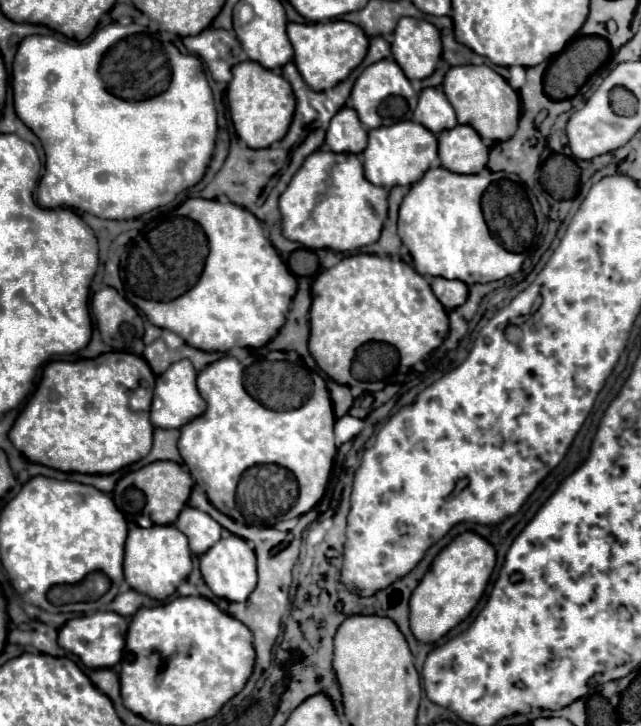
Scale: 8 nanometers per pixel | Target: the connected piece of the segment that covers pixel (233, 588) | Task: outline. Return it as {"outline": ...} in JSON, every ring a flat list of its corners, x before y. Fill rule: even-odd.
{"outline":[[224,530,222,538,206,554,200,556,200,572,208,588,214,592,214,596,226,598,228,602,246,602,246,598,256,586,254,550,248,546,246,540]]}

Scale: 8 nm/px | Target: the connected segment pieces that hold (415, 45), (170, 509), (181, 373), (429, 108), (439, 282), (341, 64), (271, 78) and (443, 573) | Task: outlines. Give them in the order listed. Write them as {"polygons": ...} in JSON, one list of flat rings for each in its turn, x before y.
{"polygons":[[[402,18,394,30,392,54,410,80,424,80,440,60,440,32,426,20]],[[152,462,136,472,126,474,124,478,120,478,112,496,114,496,118,510,122,510,128,518,132,518,138,526,148,528,150,526,148,522,158,524,158,526,168,526,168,524,176,522,180,510,186,506,192,486,194,486,192,476,180,464]],[[180,360,176,364,172,364,164,374,160,374,156,378,154,402,152,402,152,414,150,414,150,420,156,428,180,430,186,422,190,422,190,418,198,418,198,414,202,414,202,410,206,410,206,402,198,394,196,370,190,360]],[[424,88,420,92,420,102,414,110,414,120,422,122,422,126,426,126,436,136,442,130,450,130,458,124,454,108,450,106,448,98,440,88]],[[430,278,430,286,432,286,432,292,436,294,436,298,442,302,442,306,448,308,448,312,452,308,462,306,468,298,468,286,464,282,458,282,458,280]],[[344,20,316,22,316,24,288,24,288,38,294,46,293,62,312,90,330,90,342,82,366,56,368,36,360,26]],[[252,60,242,62,234,66,234,74,228,84,226,98,228,98,230,118,234,122,236,134,248,148,268,148,270,144,282,140,284,134,288,132,296,100,284,76,266,70]],[[474,532,454,538,432,562,414,594,410,596,410,630,418,642,438,642,458,626,482,598,496,566,494,548]]]}

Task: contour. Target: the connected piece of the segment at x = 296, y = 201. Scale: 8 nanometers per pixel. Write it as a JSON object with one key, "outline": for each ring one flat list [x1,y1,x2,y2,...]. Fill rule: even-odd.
{"outline":[[316,150,304,160,302,168,294,174,286,192,280,196,280,214,282,214,282,234,288,240,300,242,310,250,328,248,334,252,352,252,380,238,382,224,388,216,388,188,374,186,364,178,362,162,356,154,336,154]]}

